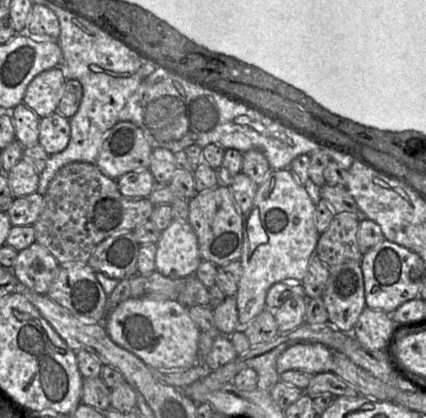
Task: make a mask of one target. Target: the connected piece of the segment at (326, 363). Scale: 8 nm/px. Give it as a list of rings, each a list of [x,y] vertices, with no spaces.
[[[299,343],[287,348],[278,358],[279,374],[302,370],[312,374],[333,372],[333,351],[318,343]]]

